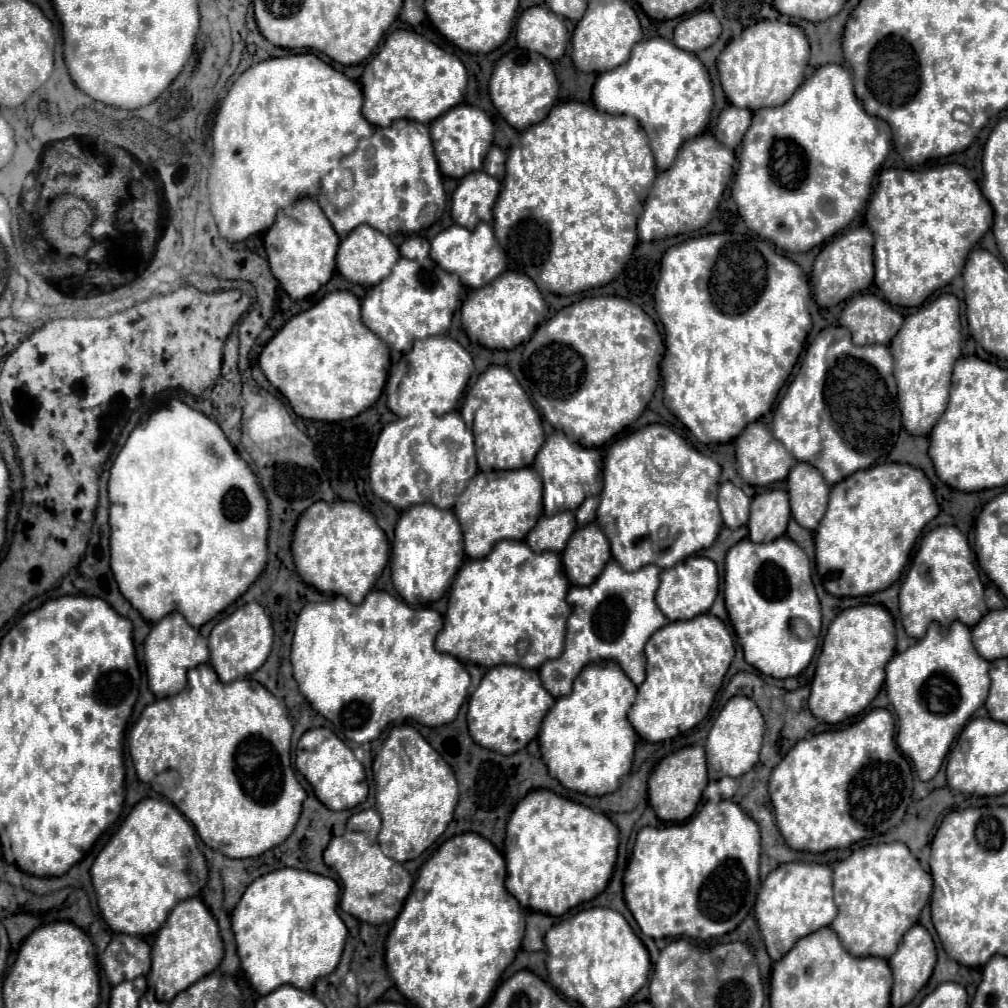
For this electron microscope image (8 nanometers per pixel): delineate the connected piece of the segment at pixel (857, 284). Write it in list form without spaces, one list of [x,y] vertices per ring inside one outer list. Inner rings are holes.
[[[866,226],[850,228],[830,240],[814,260],[812,268],[812,288],[814,298],[820,306],[836,306],[838,302],[848,300],[852,294],[866,290],[874,280],[874,238]]]

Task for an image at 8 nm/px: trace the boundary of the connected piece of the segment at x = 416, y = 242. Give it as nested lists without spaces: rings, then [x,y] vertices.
[[[408,236],[400,244],[400,254],[410,260],[422,260],[430,252],[430,242],[424,236]]]

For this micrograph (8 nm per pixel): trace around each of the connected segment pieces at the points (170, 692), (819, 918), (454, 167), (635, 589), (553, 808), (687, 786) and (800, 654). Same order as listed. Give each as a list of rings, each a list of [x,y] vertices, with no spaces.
[[[174,612],[162,618],[158,624],[154,624],[152,632],[144,642],[144,662],[146,664],[146,674],[150,682],[150,690],[154,692],[156,698],[168,698],[178,694],[186,686],[186,672],[190,668],[196,668],[200,664],[208,662],[208,644],[200,636],[196,628],[192,628],[182,614]]]
[[[837,860],[833,863],[808,863],[808,862],[790,862],[790,864],[780,864],[776,870],[772,870],[768,874],[768,878],[762,882],[758,898],[756,898],[756,906],[754,906],[754,916],[758,922],[758,928],[764,936],[766,942],[766,950],[770,954],[770,958],[776,962],[782,958],[782,954],[786,954],[786,950],[790,950],[790,946],[794,946],[794,942],[822,926],[830,926],[830,922],[836,918],[838,910],[834,904],[834,864],[840,862]]]
[[[458,104],[450,108],[446,114],[442,114],[432,122],[432,130],[430,130],[440,172],[444,176],[462,178],[464,174],[480,170],[488,148],[492,146],[492,136],[494,136],[494,124],[484,110],[468,104]]]
[[[610,560],[594,584],[570,588],[566,600],[572,606],[572,614],[568,616],[566,648],[562,656],[544,662],[538,670],[550,694],[556,698],[570,694],[570,686],[584,666],[608,660],[616,662],[636,686],[644,682],[644,644],[654,630],[668,624],[668,618],[656,606],[658,578],[660,568],[654,564],[636,572],[626,572],[618,566],[618,562]]]
[[[532,790],[514,808],[514,814],[506,826],[504,842],[504,858],[508,868],[506,890],[518,898],[520,906],[524,908],[562,916],[566,910],[578,906],[580,902],[592,900],[606,888],[618,854],[618,828],[606,814],[596,812],[584,804],[562,798],[552,790]]]
[[[686,746],[660,760],[660,764],[654,768],[648,780],[648,802],[660,820],[682,822],[690,818],[698,808],[706,782],[708,782],[708,774],[706,774],[704,746]]]
[[[788,536],[768,544],[754,544],[748,538],[734,544],[726,554],[724,572],[724,602],[732,620],[736,638],[742,646],[744,660],[772,678],[798,676],[812,660],[820,636],[820,602],[810,578],[810,562],[806,552]]]

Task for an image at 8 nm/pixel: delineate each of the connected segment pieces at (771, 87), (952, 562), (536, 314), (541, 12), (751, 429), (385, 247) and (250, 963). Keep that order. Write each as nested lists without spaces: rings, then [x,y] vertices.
[[[762,20],[732,38],[718,54],[716,68],[730,104],[748,110],[782,106],[804,80],[810,46],[802,28],[778,20]]]
[[[956,526],[934,528],[922,538],[910,570],[900,586],[900,614],[906,634],[922,638],[930,622],[938,622],[942,628],[954,620],[974,626],[984,612],[984,586],[976,566],[972,564],[972,550],[966,536]]]
[[[504,272],[494,282],[472,290],[462,304],[462,326],[470,340],[480,342],[486,348],[512,350],[524,344],[534,334],[536,326],[544,320],[546,302],[538,292],[532,278],[520,272]]]
[[[546,6],[526,8],[516,22],[516,42],[526,50],[534,50],[556,62],[564,56],[568,30],[564,20]]]
[[[752,422],[744,428],[744,432],[736,438],[736,466],[738,474],[750,486],[768,486],[772,482],[780,482],[786,478],[790,468],[796,464],[792,454],[772,436],[772,430],[760,422]]]
[[[358,226],[340,242],[336,268],[352,284],[374,286],[374,282],[380,282],[382,278],[386,278],[386,274],[390,274],[390,266],[394,266],[398,258],[400,258],[398,248],[386,234],[374,230],[372,226]]]
[[[298,868],[268,872],[246,888],[232,912],[232,932],[242,970],[258,994],[270,994],[284,984],[312,990],[318,978],[334,972],[348,934],[336,912],[338,892],[332,878]]]

